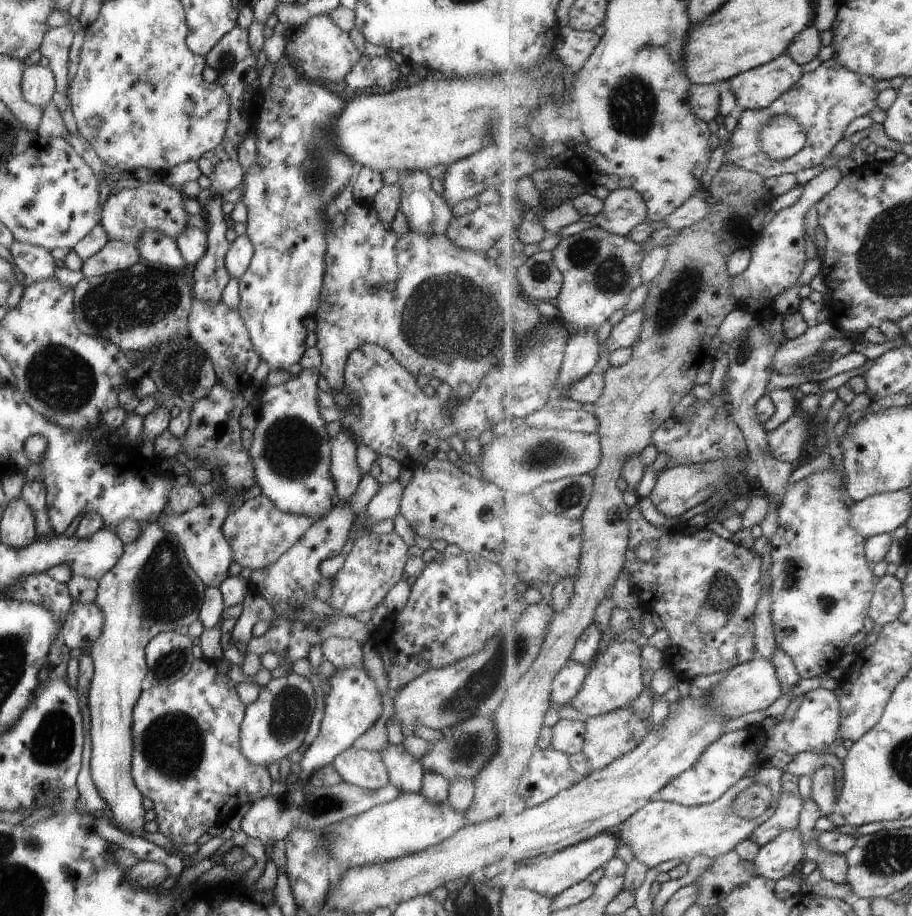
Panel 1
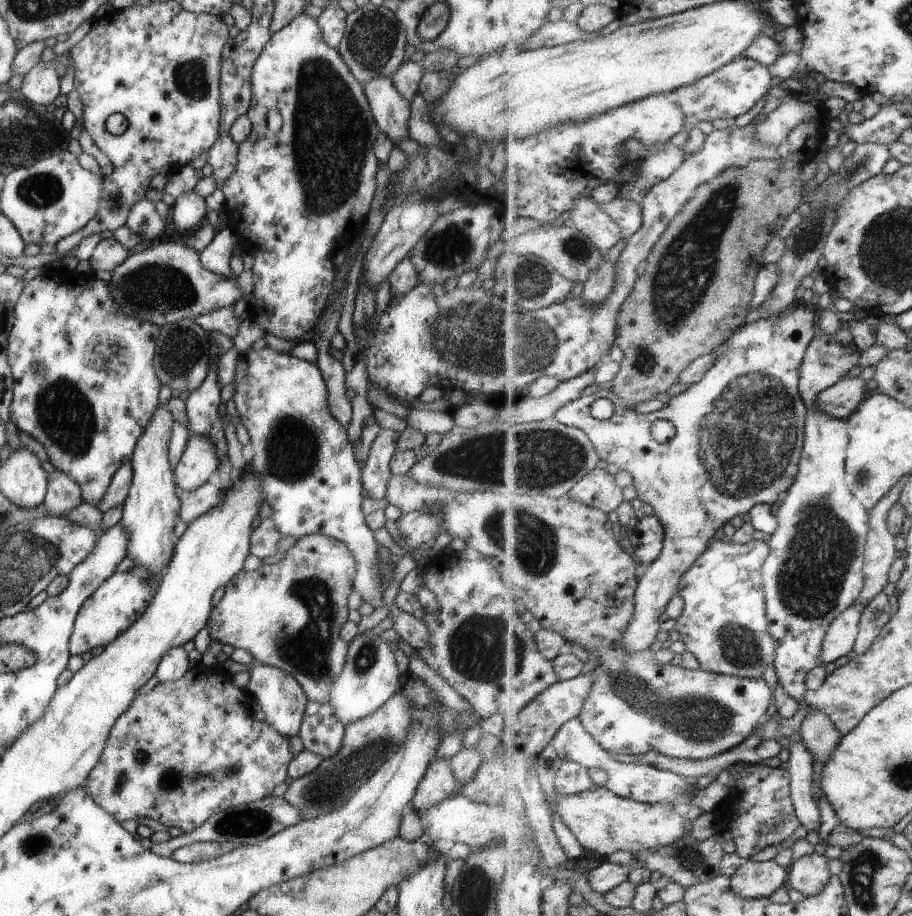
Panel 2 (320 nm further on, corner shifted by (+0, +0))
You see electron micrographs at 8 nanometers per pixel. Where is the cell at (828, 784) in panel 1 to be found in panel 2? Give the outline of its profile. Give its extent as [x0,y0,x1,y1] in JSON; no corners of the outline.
[799,706,843,766]

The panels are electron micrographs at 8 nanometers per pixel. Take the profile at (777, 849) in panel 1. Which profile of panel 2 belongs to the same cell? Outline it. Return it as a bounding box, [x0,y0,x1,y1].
[731,860,789,899]

